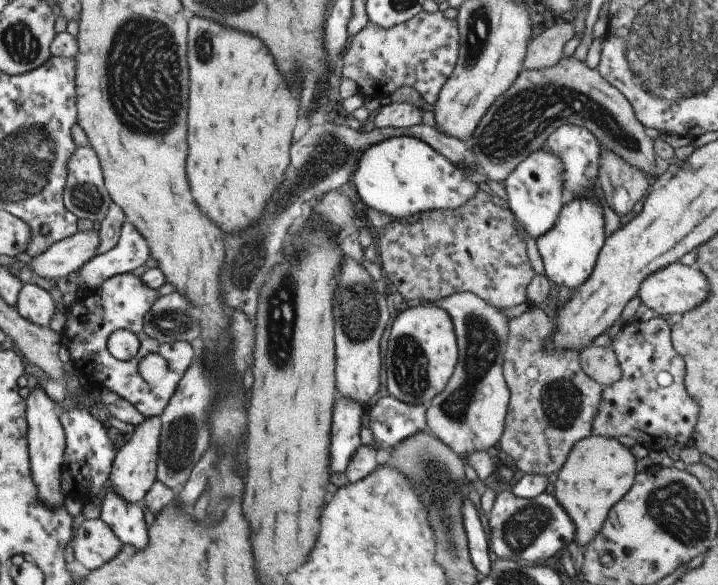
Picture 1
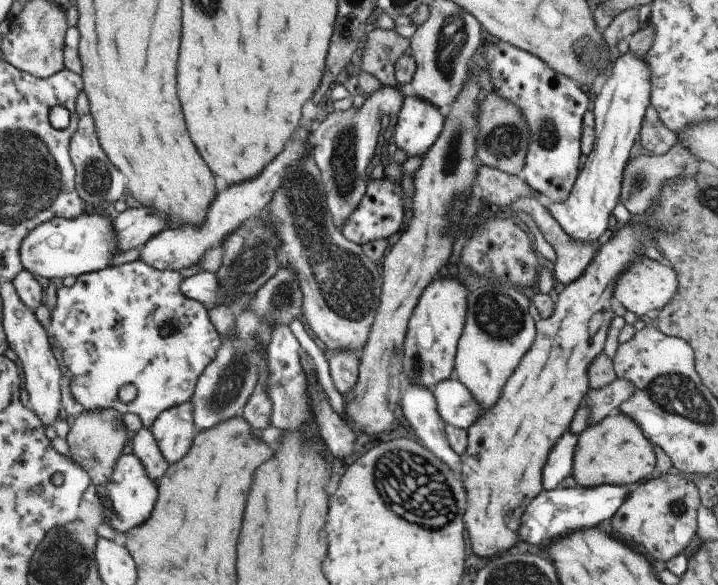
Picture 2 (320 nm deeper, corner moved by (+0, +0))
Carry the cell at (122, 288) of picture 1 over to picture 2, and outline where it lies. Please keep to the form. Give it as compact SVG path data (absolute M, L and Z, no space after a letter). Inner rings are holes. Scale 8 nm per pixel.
M137 259L130 263L123 263L113 267L107 267L105 270L91 273L89 275L79 276L77 281L71 287L60 287L57 291L57 300L54 309L51 312L51 327L49 332L53 340L57 343L58 348L62 352L62 358L65 360L66 367L72 373L72 381L70 390L76 402L81 404L88 411L105 410L105 408L114 408L125 414L132 412L137 414L143 426L152 428L154 422L171 407L178 407L180 404L191 401L195 394L197 383L208 365L217 358L219 350L222 347L222 336L213 324L208 308L198 300L189 298L182 291L182 286L185 282L185 276L181 272L174 270L164 270L153 268L148 265L143 259ZM168 325L174 329L168 334L163 335L163 328ZM125 384L133 384L137 390L137 396L130 403L124 404L121 402L121 388Z

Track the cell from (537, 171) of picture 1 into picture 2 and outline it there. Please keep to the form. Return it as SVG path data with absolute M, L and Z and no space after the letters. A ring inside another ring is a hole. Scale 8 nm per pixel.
M490 39L481 49L481 60L494 83L494 92L517 105L531 131L530 147L520 176L541 194L546 202L567 200L579 171L582 120L590 96L585 95L571 79L556 73L540 56L515 45Z

